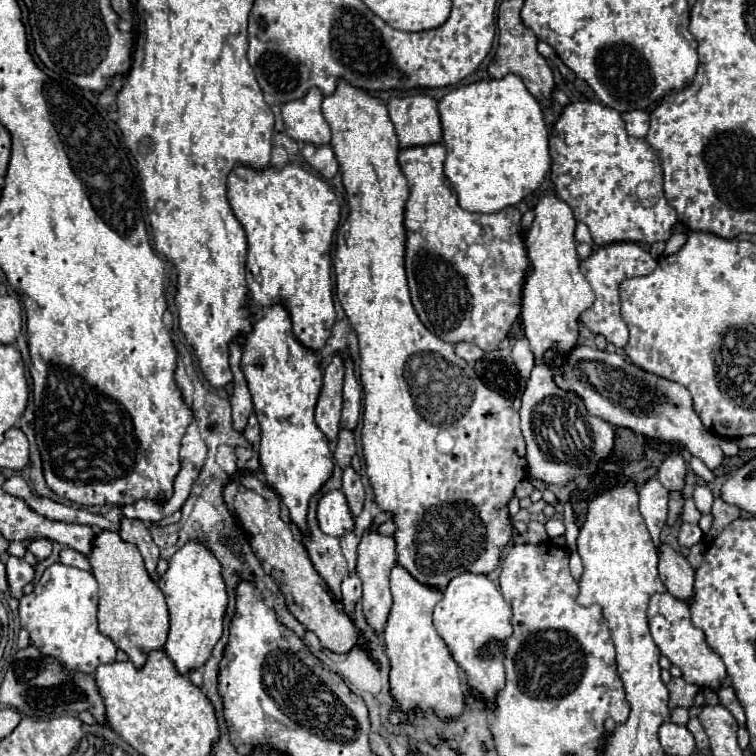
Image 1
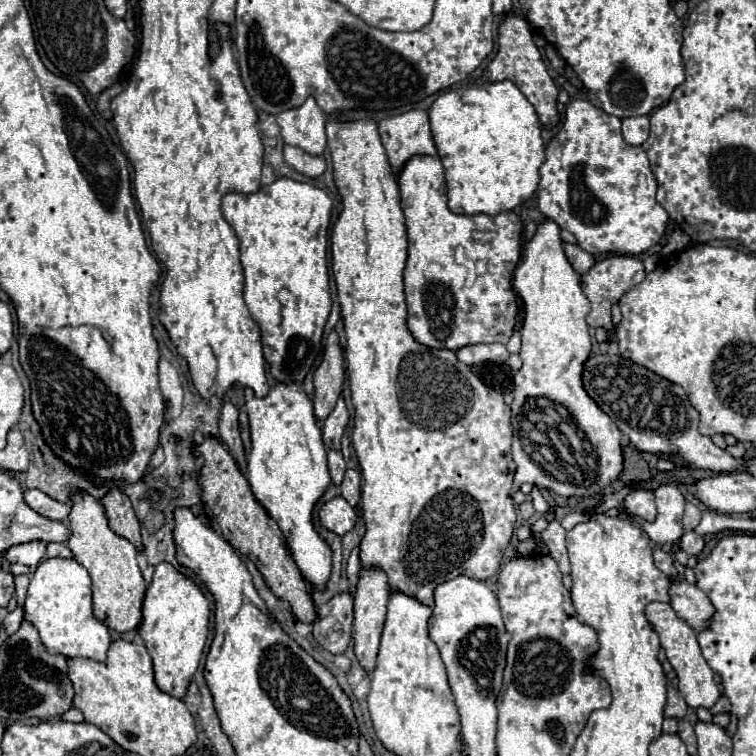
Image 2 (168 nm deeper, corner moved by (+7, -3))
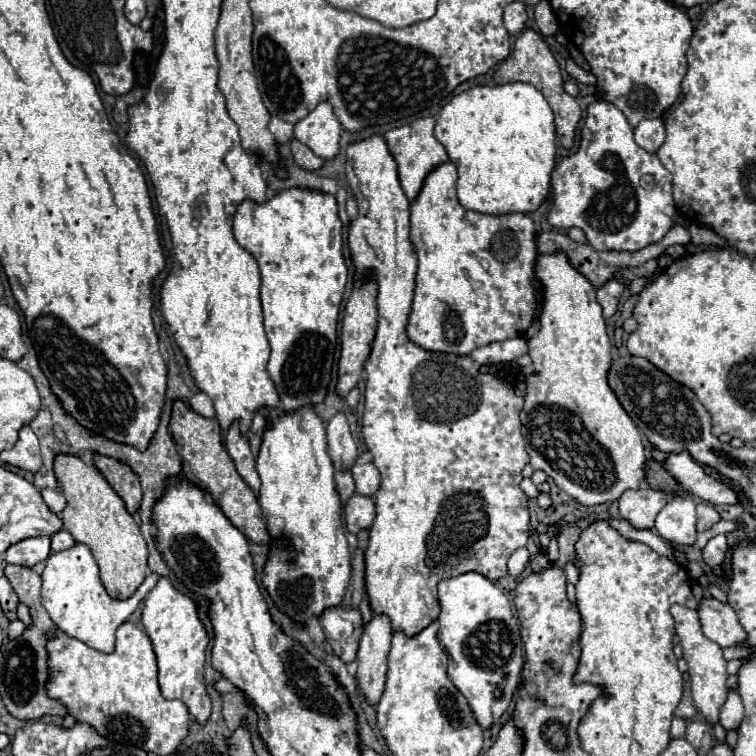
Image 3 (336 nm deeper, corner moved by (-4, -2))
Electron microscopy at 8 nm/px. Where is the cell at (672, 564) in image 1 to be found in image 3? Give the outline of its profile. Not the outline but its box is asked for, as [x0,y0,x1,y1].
[698,598,748,648]

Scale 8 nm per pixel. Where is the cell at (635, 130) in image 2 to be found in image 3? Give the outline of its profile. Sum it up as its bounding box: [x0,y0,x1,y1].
[636,118,666,152]

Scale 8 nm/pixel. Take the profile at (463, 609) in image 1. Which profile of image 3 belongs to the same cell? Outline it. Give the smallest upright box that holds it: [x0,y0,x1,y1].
[438,572,524,728]

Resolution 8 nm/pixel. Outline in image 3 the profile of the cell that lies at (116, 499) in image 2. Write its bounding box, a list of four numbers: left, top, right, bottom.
[92,452,142,514]

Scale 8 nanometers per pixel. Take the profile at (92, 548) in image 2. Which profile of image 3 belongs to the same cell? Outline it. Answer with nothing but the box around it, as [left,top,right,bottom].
[54,454,148,598]

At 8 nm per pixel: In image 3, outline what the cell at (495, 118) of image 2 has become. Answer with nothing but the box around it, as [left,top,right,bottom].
[434,82,556,214]

